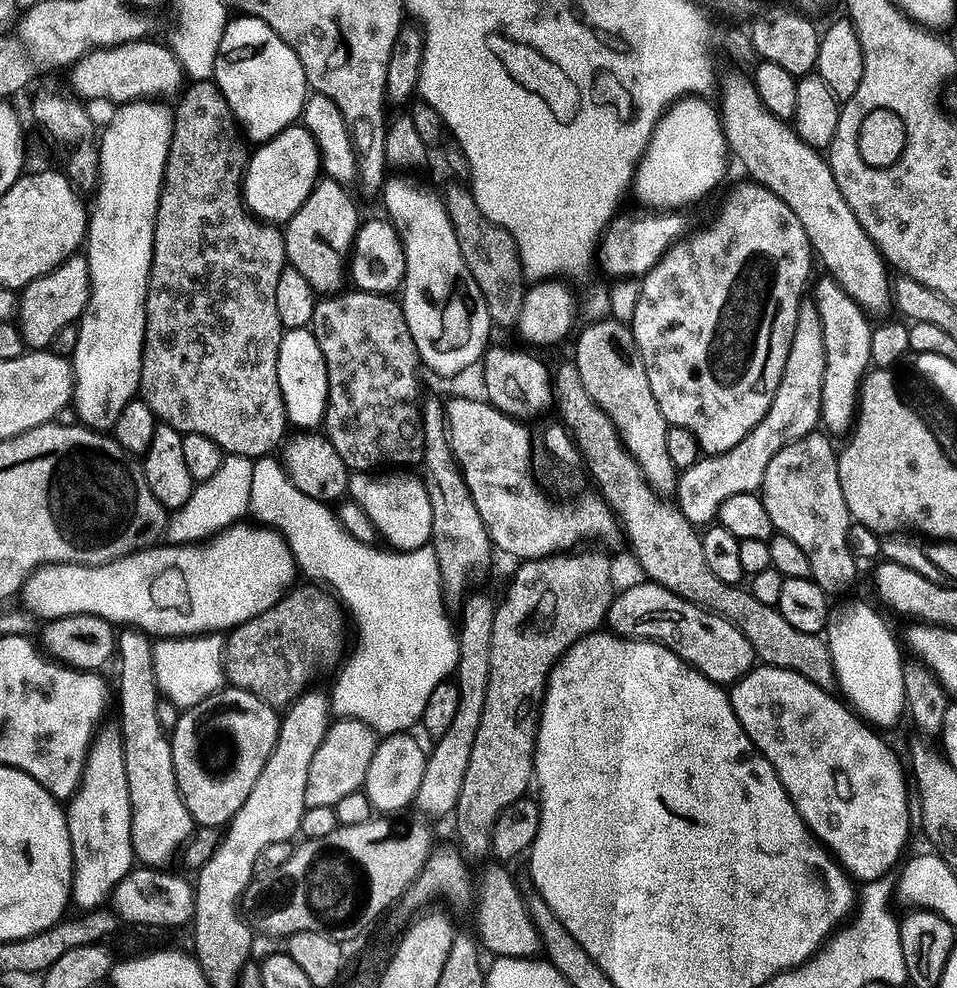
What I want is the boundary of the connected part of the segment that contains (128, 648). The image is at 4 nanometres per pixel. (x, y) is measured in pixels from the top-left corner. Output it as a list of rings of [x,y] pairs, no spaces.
[[[126,628],[117,635],[120,662],[120,716],[130,782],[132,845],[137,861],[157,870],[169,867],[174,848],[183,849],[196,831],[196,823],[182,798],[174,770],[171,739],[158,719],[160,693],[153,666],[153,643],[137,629]]]

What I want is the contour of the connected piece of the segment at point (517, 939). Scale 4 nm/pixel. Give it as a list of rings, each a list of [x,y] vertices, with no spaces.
[[[496,866],[484,876],[480,884],[480,932],[478,939],[485,949],[493,952],[493,957],[510,960],[527,960],[541,955],[542,945],[539,931],[536,929],[531,914],[528,912],[528,901],[520,893],[518,885],[512,881],[507,867]]]

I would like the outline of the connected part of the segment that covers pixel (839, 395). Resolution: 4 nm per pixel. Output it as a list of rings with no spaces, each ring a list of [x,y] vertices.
[[[826,278],[817,286],[814,299],[822,318],[826,338],[826,386],[822,386],[822,424],[833,437],[844,438],[851,433],[855,425],[860,410],[860,389],[865,376],[873,367],[870,342],[874,324],[873,321],[868,321],[871,320],[869,313],[860,308],[858,302],[854,302],[854,298],[833,278]]]

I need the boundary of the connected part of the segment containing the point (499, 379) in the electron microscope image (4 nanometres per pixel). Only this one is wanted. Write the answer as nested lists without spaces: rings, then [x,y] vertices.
[[[489,347],[483,356],[484,388],[488,391],[487,403],[505,412],[521,422],[527,421],[527,416],[540,416],[548,407],[553,407],[557,399],[554,387],[554,372],[547,368],[531,351],[515,352],[512,348]]]

